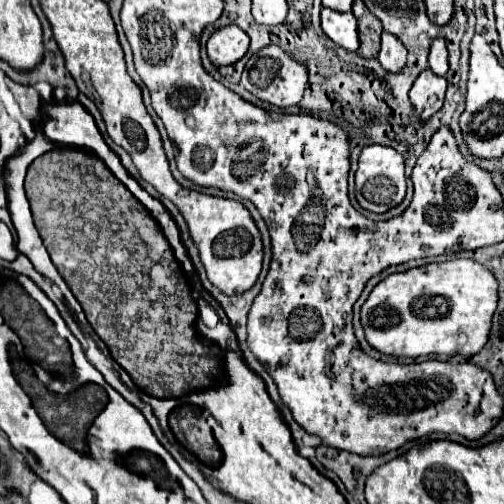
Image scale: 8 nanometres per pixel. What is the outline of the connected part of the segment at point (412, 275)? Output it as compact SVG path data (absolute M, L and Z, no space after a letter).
M476 260L432 262L384 278L362 306L366 340L388 356L466 354L474 356L484 348L498 306L498 282L488 268Z

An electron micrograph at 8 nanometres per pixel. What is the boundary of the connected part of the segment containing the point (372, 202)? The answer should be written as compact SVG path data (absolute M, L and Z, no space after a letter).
M366 146L360 154L356 170L356 198L358 204L376 214L384 214L390 208L398 206L406 196L406 176L404 176L404 158L390 146Z

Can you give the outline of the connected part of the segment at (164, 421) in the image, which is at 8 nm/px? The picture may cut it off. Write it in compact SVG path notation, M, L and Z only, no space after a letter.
M140 392L140 398L142 398L146 404L152 406L152 410L154 410L158 422L160 422L160 428L164 430L164 434L170 434L170 430L168 430L168 416L170 416L170 412L172 412L182 400L158 400L158 398L146 396L144 392Z

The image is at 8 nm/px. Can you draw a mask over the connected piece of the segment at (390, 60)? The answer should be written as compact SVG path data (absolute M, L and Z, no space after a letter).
M386 30L382 32L382 48L380 48L378 60L388 72L398 72L406 64L406 48L404 48L404 44L394 34L390 34Z

